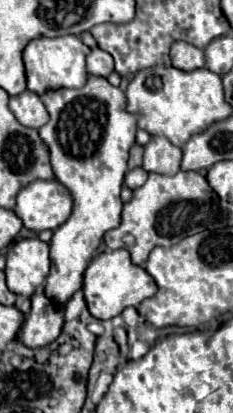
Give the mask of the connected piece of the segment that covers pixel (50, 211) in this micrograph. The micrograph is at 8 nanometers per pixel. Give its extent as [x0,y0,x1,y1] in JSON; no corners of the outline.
[16,178,72,232]

